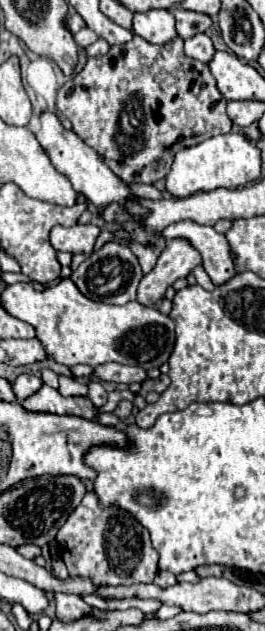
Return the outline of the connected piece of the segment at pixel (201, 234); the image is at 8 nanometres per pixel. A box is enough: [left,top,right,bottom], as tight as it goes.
[156,220,236,286]

